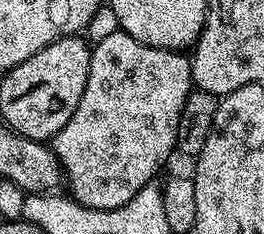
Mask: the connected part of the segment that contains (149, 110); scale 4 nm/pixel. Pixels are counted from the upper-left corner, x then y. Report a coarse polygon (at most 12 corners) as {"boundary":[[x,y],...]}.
{"boundary":[[114,31],[53,138],[70,199],[124,207],[176,151],[177,50]]}

